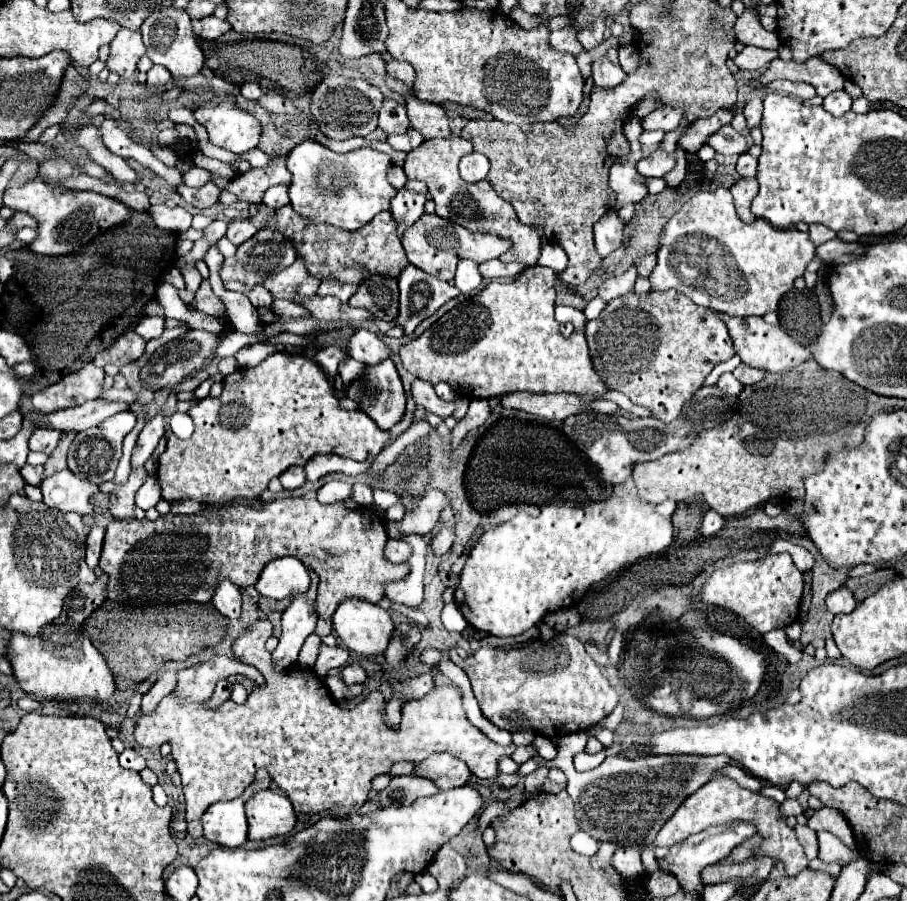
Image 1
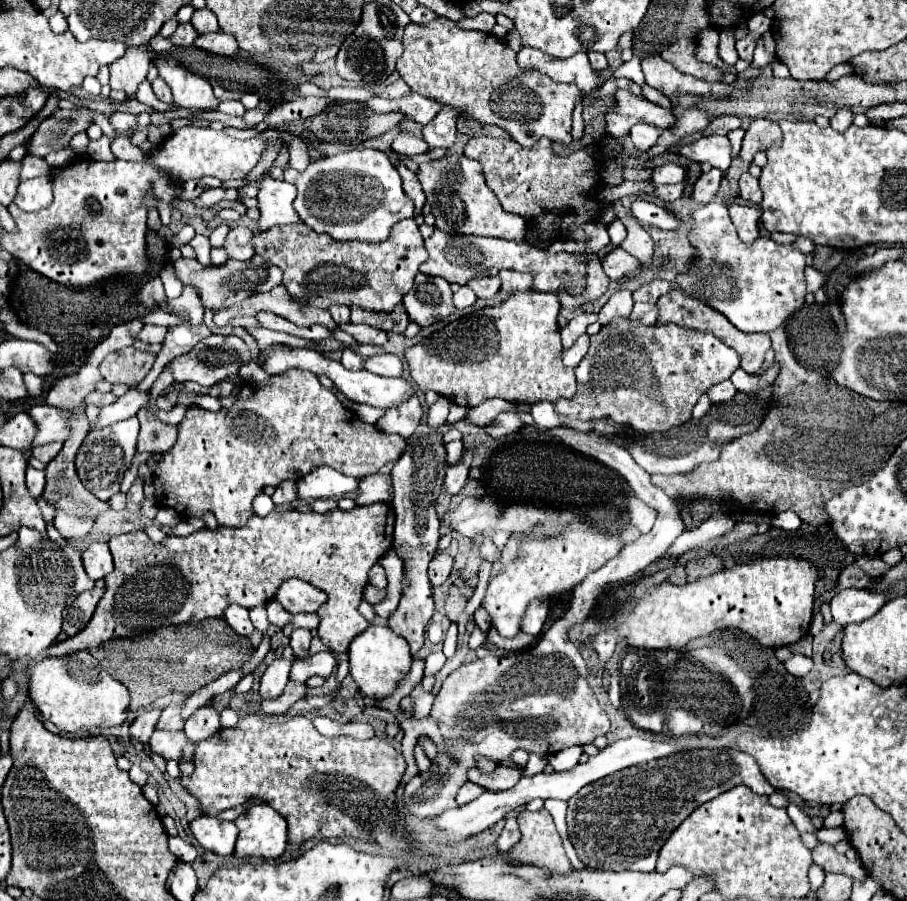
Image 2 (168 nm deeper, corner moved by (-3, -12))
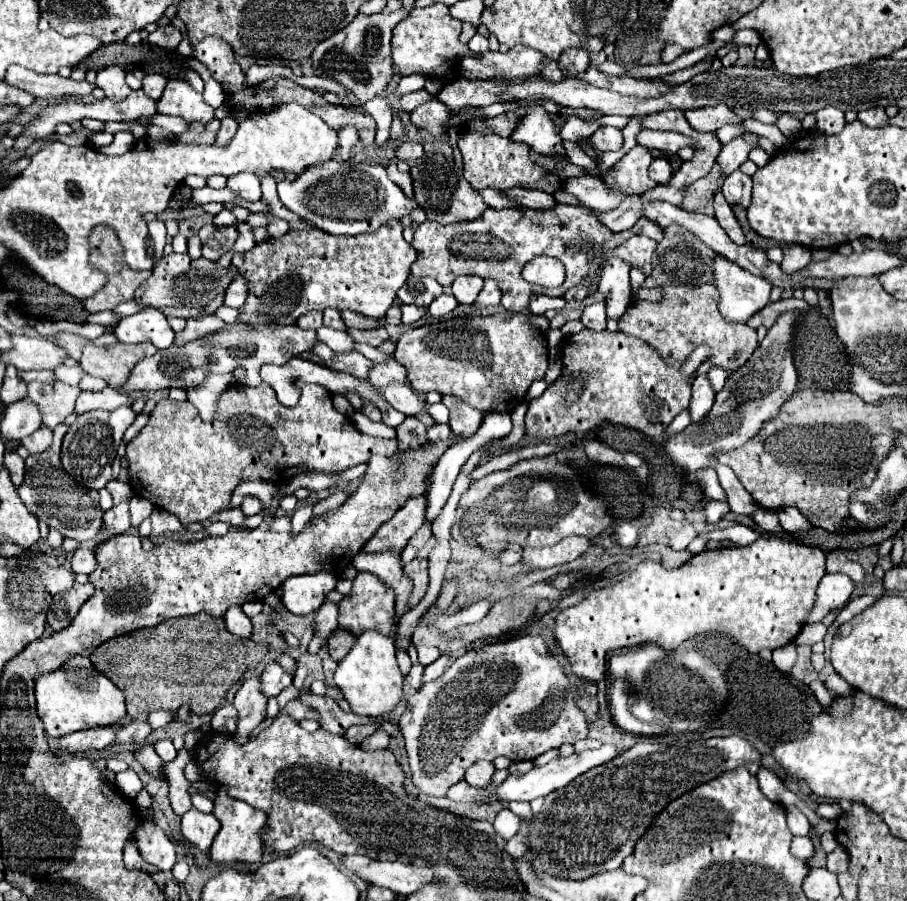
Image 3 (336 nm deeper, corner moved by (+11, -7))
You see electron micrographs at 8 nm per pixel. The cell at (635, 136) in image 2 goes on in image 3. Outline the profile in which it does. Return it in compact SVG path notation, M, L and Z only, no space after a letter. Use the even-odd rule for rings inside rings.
M600 127L592 137L590 137L590 145L596 151L618 151L624 143L622 137L622 129L618 127Z

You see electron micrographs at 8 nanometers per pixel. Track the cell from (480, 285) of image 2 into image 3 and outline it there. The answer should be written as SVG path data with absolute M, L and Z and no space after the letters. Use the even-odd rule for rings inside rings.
M464 275L464 277L456 277L452 283L452 293L458 299L458 303L466 303L472 305L482 289L482 279L474 277L474 275Z

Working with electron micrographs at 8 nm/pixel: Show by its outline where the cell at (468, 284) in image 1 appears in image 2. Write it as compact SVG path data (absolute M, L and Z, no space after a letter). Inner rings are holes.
M462 286L462 288L454 294L454 306L456 306L458 310L468 308L468 306L472 306L474 302L476 302L476 296L474 296L474 292L472 292L468 286Z

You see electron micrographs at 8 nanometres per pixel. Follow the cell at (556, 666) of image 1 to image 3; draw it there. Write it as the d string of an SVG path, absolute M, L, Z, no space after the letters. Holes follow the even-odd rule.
M524 635L524 637L516 637L516 639L510 639L510 641L504 641L504 643L494 643L494 645L486 645L478 651L468 651L464 653L462 657L458 657L438 679L430 681L430 683L424 683L422 689L410 697L408 701L408 709L406 713L400 717L398 721L400 729L402 729L402 735L404 735L404 741L406 741L406 751L408 751L408 761L410 761L410 771L412 771L412 783L424 793L424 795L430 795L430 797L444 797L448 787L458 783L460 779L464 779L464 773L466 769L480 761L480 759L488 759L492 761L494 757L498 755L506 755L510 757L512 761L532 761L536 759L538 755L546 753L548 749L558 749L560 745L564 743L574 743L578 739L584 739L588 735L588 719L584 715L584 711L576 705L574 697L572 697L572 689L570 689L570 681L560 665L560 661L556 659L554 653L550 653L548 645L546 645L546 639L542 635Z

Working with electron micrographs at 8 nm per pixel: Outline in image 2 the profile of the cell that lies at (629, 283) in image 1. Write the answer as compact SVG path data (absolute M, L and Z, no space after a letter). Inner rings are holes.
M618 290L610 296L610 300L602 306L598 314L598 322L602 326L610 324L614 318L628 318L632 310L632 292L628 290Z

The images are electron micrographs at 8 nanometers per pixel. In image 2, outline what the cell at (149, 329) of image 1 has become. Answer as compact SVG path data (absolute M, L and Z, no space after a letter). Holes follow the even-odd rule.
M146 324L146 326L140 330L138 340L146 342L146 344L160 344L160 342L164 342L166 332L168 332L166 326L152 326L152 324Z

